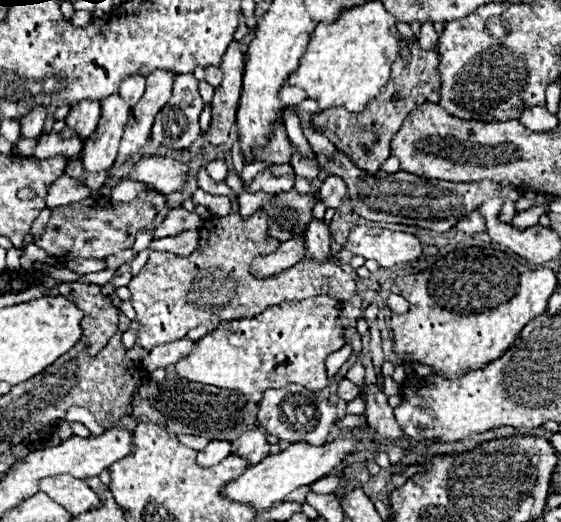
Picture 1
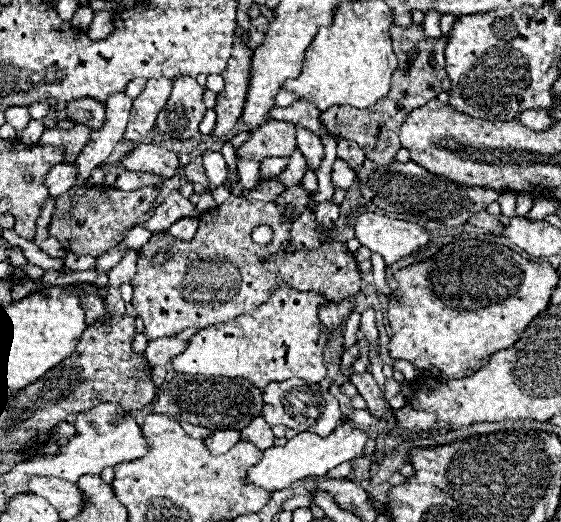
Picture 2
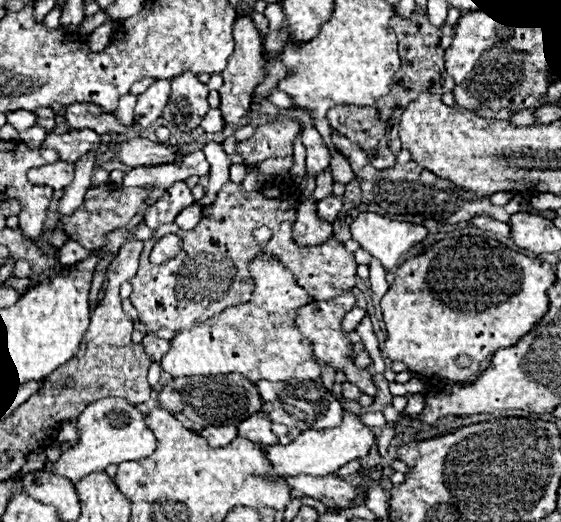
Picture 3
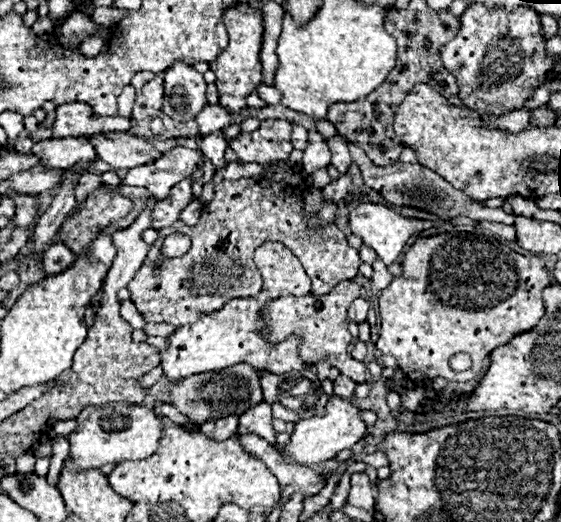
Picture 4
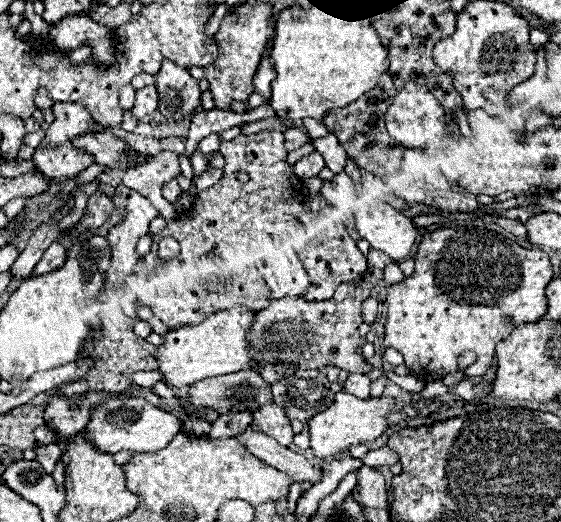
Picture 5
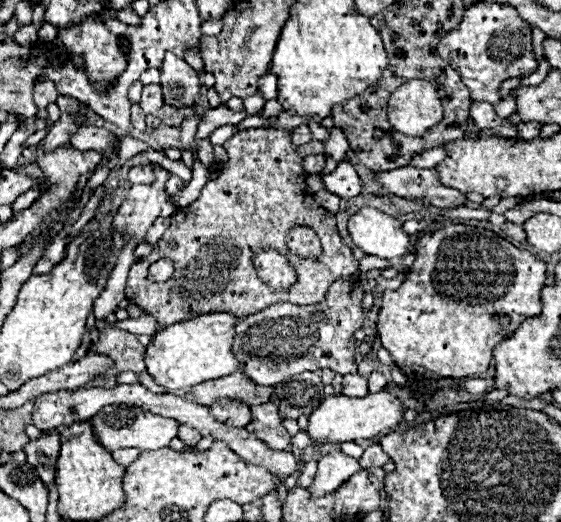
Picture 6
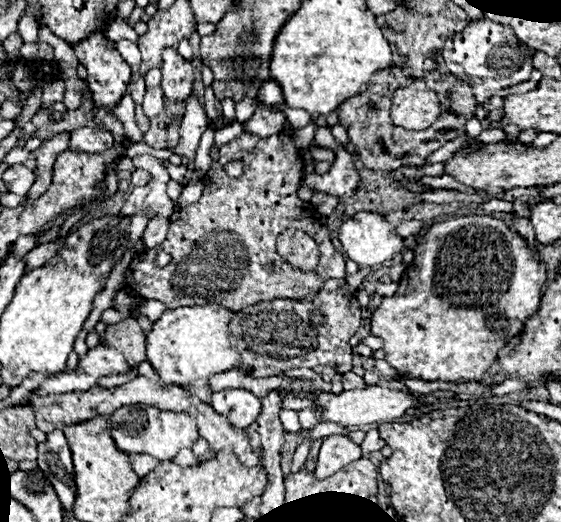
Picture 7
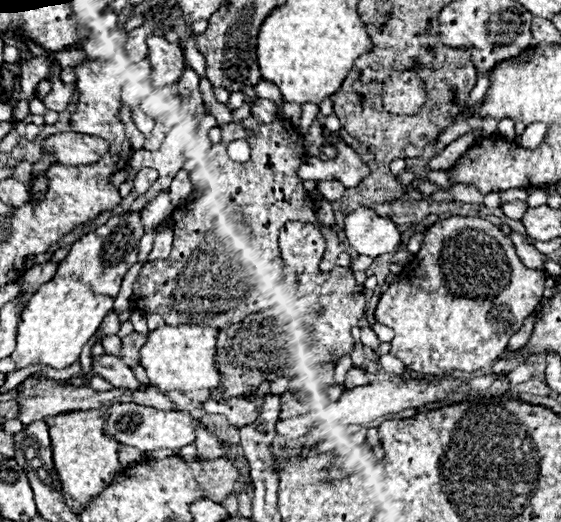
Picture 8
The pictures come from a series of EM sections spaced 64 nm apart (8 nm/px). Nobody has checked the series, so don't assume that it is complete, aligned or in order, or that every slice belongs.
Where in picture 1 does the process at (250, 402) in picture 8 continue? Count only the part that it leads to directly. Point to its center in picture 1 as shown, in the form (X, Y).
(217, 450)

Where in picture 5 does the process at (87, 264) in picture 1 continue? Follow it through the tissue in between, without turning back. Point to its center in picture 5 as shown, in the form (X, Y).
(55, 255)

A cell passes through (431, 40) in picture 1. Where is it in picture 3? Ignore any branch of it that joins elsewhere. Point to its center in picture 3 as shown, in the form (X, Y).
(438, 4)

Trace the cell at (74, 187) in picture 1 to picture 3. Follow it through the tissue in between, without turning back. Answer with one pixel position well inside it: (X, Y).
(59, 175)

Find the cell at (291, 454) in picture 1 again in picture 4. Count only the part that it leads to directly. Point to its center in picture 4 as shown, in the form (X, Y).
(320, 438)

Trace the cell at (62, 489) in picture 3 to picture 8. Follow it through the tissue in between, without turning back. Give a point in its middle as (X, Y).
(6, 480)

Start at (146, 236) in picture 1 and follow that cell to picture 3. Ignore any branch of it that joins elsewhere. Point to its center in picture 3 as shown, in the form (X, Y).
(45, 328)

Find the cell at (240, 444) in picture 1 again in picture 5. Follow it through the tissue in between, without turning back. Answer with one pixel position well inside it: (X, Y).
(271, 420)

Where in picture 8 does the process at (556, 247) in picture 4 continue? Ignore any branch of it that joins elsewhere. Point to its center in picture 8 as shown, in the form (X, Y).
(547, 223)

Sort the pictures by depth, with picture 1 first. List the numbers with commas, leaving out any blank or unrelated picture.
1, 2, 3, 4, 5, 6, 7, 8

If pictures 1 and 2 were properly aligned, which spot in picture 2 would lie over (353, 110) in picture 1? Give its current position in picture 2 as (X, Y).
(359, 107)

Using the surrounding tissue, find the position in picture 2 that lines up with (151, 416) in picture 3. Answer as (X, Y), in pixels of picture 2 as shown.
(153, 418)

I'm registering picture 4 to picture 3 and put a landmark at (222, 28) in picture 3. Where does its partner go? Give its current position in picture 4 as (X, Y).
(218, 21)

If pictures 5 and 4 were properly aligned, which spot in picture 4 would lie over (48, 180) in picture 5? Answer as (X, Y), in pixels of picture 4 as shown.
(46, 176)

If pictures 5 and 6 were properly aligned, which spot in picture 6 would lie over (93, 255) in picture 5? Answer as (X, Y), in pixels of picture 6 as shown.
(98, 253)

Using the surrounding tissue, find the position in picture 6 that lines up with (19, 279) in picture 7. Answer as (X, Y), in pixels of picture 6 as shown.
(20, 286)

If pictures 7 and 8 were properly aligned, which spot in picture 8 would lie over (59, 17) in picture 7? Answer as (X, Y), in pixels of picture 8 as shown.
(40, 19)

